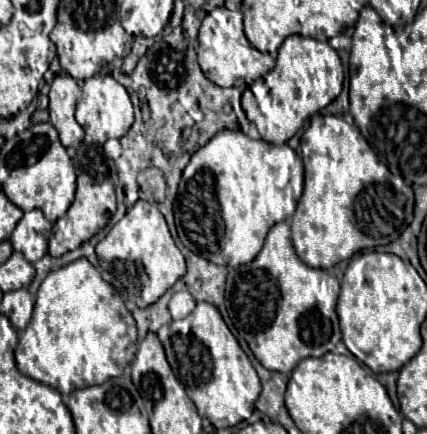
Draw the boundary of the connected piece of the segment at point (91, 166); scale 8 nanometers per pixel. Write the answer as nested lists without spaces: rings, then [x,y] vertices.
[[[95,144],[79,146],[79,150],[73,158],[73,164],[75,164],[75,170],[81,172],[77,176],[77,194],[75,194],[75,200],[73,200],[71,208],[67,210],[67,214],[55,222],[53,234],[49,238],[51,256],[63,256],[65,252],[79,248],[83,242],[93,238],[117,210],[117,198],[115,198],[113,182],[109,180],[109,166],[105,162],[105,154],[103,154],[101,146],[95,146]]]

